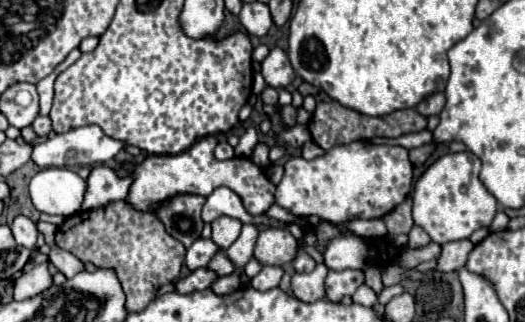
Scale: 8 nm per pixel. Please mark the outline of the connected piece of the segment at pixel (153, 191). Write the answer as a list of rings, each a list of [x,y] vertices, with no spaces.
[[[201,137],[199,141],[195,141],[189,149],[185,149],[179,155],[149,155],[145,157],[141,163],[137,163],[131,171],[131,189],[127,195],[127,203],[139,211],[157,211],[163,205],[167,205],[167,201],[171,201],[177,195],[185,195],[185,193],[195,193],[195,195],[211,195],[213,189],[217,189],[219,185],[229,187],[231,191],[235,191],[245,209],[251,215],[261,215],[269,209],[269,205],[273,203],[273,193],[275,193],[275,185],[267,179],[267,173],[253,165],[251,159],[243,159],[243,157],[233,157],[227,161],[219,161],[215,159],[213,151],[215,151],[215,139],[209,137]]]

